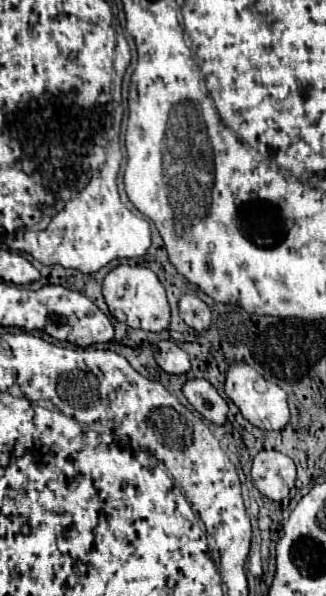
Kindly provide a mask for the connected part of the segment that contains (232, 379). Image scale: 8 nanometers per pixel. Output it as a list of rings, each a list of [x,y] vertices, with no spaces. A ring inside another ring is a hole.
[[[238,363],[234,367],[228,369],[226,373],[226,385],[224,391],[226,395],[236,403],[236,407],[240,409],[240,413],[258,429],[282,429],[288,425],[290,421],[290,411],[288,411],[288,395],[276,385],[276,383],[268,383],[268,389],[264,393],[254,389],[254,383],[260,379],[258,371],[246,363]]]

